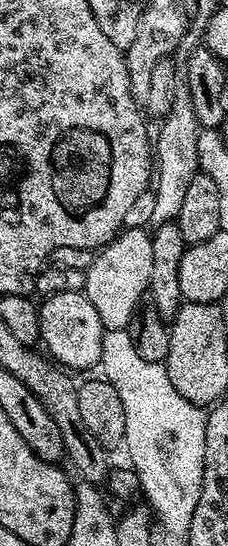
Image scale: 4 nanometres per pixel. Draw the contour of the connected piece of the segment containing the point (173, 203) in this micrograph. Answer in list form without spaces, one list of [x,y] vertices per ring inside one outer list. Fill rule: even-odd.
[[[179,84],[175,87],[173,104],[169,112],[162,115],[159,126],[159,135],[153,138],[153,216],[152,223],[160,226],[166,222],[178,219],[181,212],[181,204],[185,197],[185,191],[189,188],[189,180],[200,173],[197,160],[197,136],[200,132],[199,121],[193,112],[193,100],[189,96],[186,85]]]

